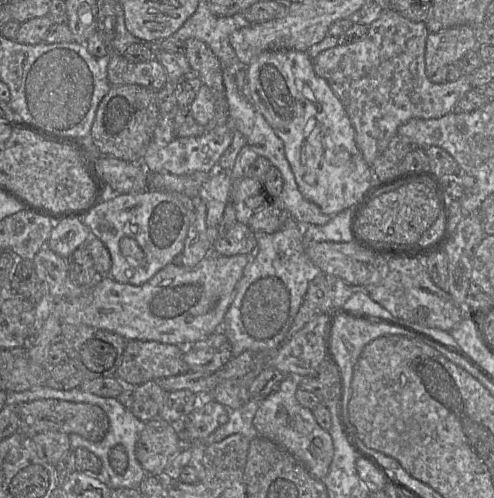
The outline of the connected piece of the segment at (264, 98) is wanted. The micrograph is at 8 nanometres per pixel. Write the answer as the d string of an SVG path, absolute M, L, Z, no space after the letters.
M266 51L246 70L250 101L283 141L285 156L304 198L328 215L357 206L376 180L357 146L355 129L344 106L328 82L315 73L307 52Z

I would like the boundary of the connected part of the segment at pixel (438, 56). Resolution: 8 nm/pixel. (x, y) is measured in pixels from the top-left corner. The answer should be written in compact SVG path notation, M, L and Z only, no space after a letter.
M470 25L429 33L425 50L427 77L436 84L447 82L449 65L461 60L468 51L477 47L475 30Z

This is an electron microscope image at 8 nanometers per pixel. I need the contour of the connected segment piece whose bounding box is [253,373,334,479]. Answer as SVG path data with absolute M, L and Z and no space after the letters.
M296 373L285 374L278 390L259 402L253 425L259 437L282 446L302 462L312 476L323 479L329 472L334 456L333 439L329 431L317 423L313 412L298 402L296 391L300 387L302 377Z

